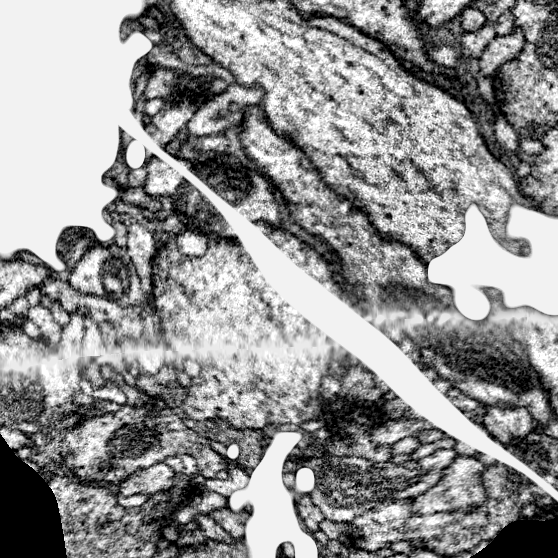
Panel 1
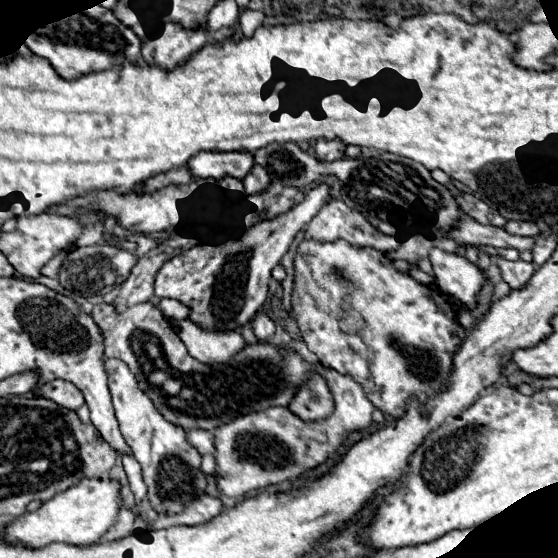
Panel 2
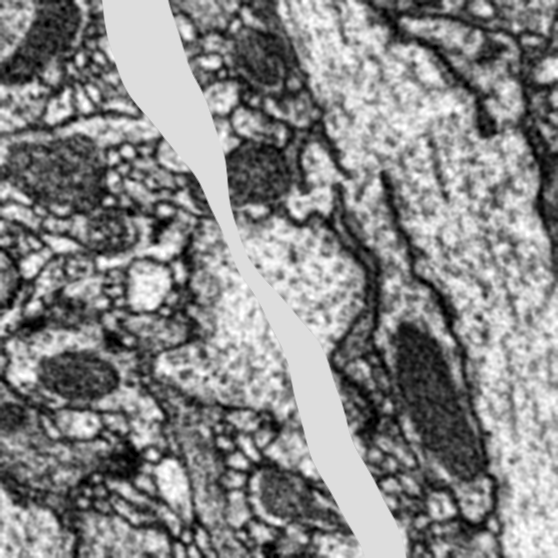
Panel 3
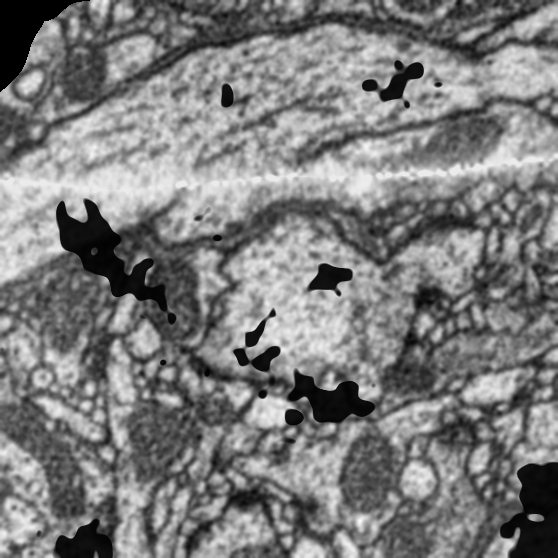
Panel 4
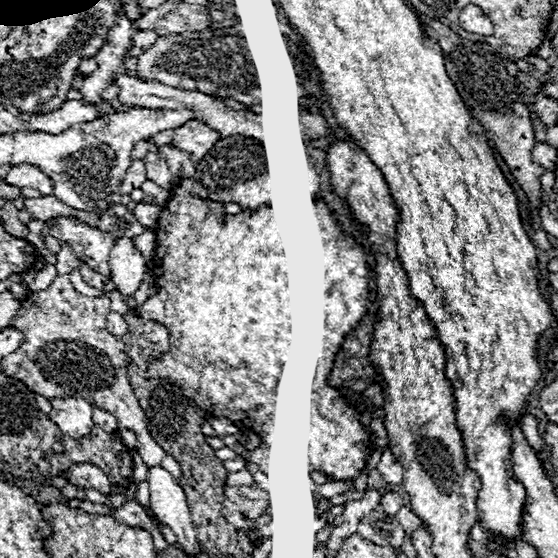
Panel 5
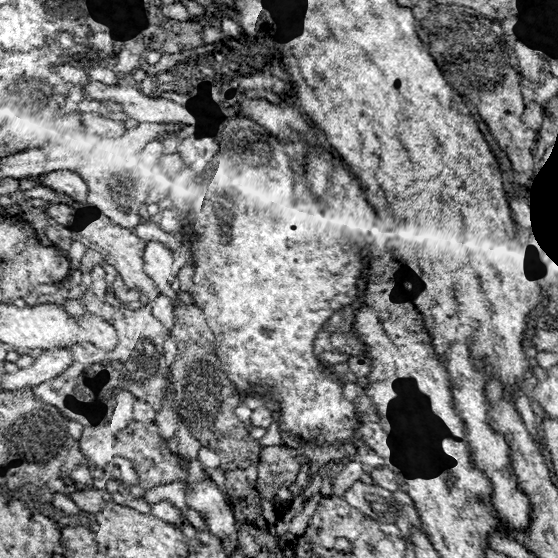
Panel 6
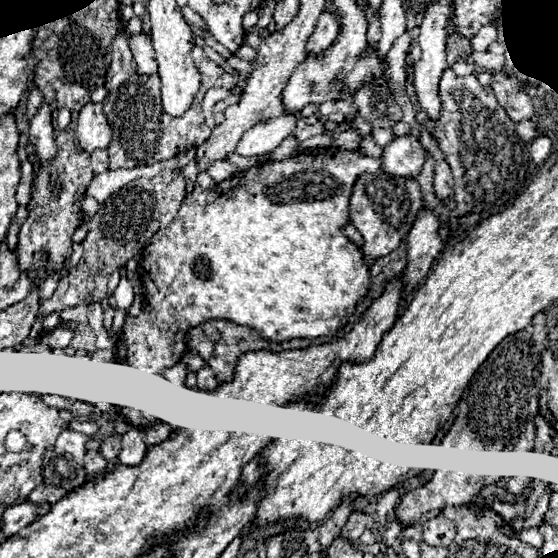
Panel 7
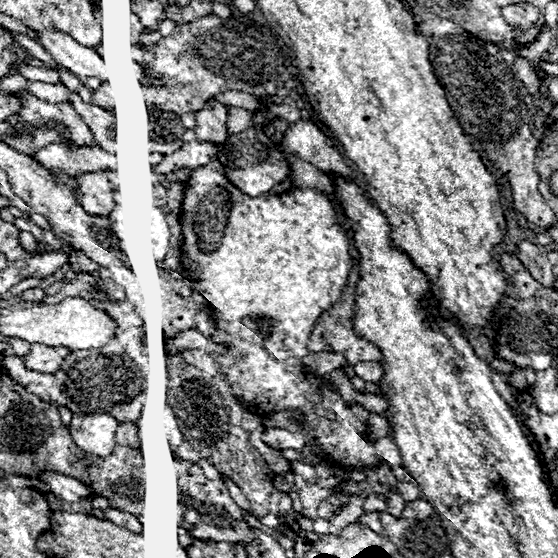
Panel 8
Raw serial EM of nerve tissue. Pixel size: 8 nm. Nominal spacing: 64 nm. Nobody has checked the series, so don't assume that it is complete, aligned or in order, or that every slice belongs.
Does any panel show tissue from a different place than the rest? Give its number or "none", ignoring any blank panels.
2

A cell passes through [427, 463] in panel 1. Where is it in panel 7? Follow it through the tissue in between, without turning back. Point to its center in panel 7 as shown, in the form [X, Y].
[93, 462]

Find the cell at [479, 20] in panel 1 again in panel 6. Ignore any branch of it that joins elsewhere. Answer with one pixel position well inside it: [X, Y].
[532, 67]

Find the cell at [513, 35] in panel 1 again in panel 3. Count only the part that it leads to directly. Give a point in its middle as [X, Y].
[492, 59]

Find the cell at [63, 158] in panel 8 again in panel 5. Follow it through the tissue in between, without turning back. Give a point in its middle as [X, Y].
[27, 177]

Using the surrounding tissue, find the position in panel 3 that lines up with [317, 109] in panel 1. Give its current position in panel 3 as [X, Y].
[374, 147]

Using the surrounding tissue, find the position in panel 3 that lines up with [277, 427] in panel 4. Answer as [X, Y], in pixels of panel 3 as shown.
[131, 286]

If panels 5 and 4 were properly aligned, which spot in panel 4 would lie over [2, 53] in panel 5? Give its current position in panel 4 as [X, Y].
[41, 509]

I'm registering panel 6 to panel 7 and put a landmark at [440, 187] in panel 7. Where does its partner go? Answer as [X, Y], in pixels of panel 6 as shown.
[242, 98]

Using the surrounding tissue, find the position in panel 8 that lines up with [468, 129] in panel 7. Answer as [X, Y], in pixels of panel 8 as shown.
[206, 61]

